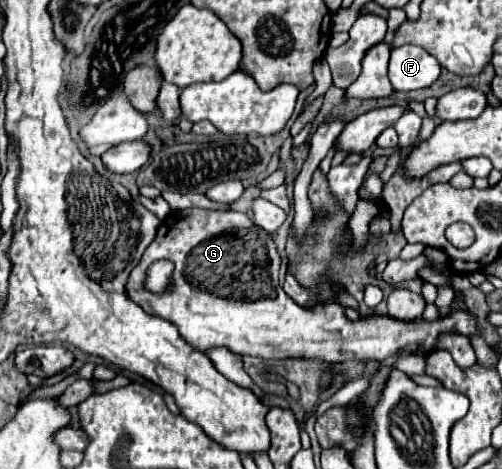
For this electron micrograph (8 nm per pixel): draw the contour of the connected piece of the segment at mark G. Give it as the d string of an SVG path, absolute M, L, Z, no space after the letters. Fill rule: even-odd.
M172 211L162 221L156 239L146 249L138 267L130 273L126 295L146 313L174 323L180 335L200 351L226 347L234 355L260 359L320 357L326 363L342 363L346 359L382 361L408 343L422 343L424 349L434 349L436 339L446 331L466 337L478 333L474 317L468 311L456 311L432 323L424 319L408 323L394 321L388 315L348 321L338 301L304 309L288 299L282 287L276 287L276 297L270 298L270 275L278 275L280 263L282 259L272 237L244 213ZM158 259L174 263L174 277L170 279L170 289L154 295L144 289L144 279L146 269Z

